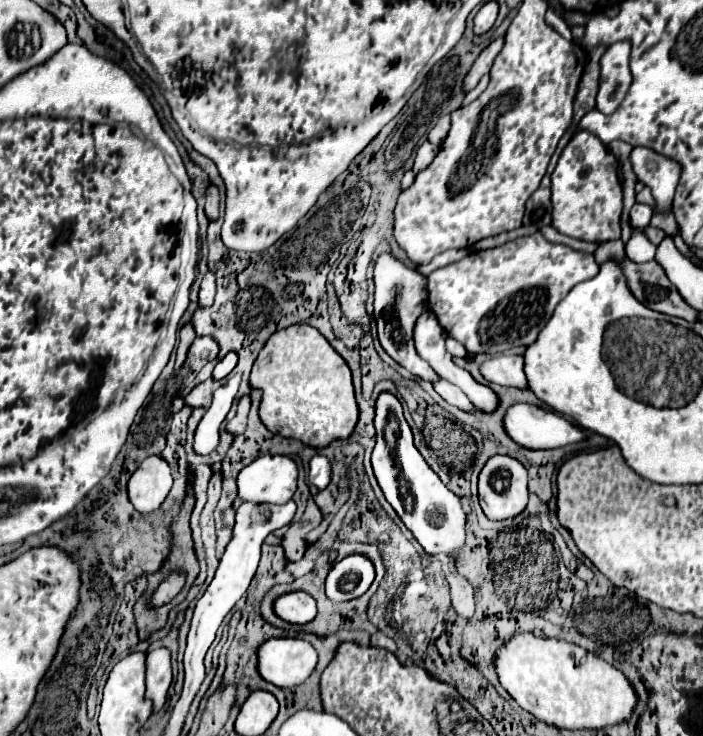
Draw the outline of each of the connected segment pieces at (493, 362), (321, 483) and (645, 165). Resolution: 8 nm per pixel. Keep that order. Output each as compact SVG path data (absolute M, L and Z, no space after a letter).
M522 355L492 357L486 363L482 363L480 371L490 383L498 383L498 385L504 385L504 387L524 387L524 389L528 389Z
M314 455L310 459L308 479L318 489L324 489L330 483L330 463L328 463L328 459L324 455Z
M634 147L630 157L636 177L652 189L656 211L666 213L672 207L674 191L680 181L682 167L664 155L656 155L646 147Z

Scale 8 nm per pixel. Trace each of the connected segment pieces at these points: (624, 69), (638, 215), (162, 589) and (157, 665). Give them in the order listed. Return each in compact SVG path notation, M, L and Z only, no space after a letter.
M624 39L622 43L610 45L600 61L600 67L602 77L596 97L596 109L604 115L612 115L620 107L628 93L628 87L632 85L630 43Z
M636 203L630 211L630 225L632 227L646 227L652 219L652 207L646 203Z
M172 573L166 581L160 583L160 587L156 589L156 593L152 595L152 605L168 603L174 595L180 593L182 587L184 587L184 575L182 573Z
M154 649L148 653L148 671L146 671L146 695L152 699L154 713L160 711L166 703L168 689L172 683L172 665L168 649Z

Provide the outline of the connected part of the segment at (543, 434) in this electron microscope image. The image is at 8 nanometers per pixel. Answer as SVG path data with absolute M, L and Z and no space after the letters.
M516 403L504 417L506 433L526 449L556 449L586 439L586 431L558 413Z

